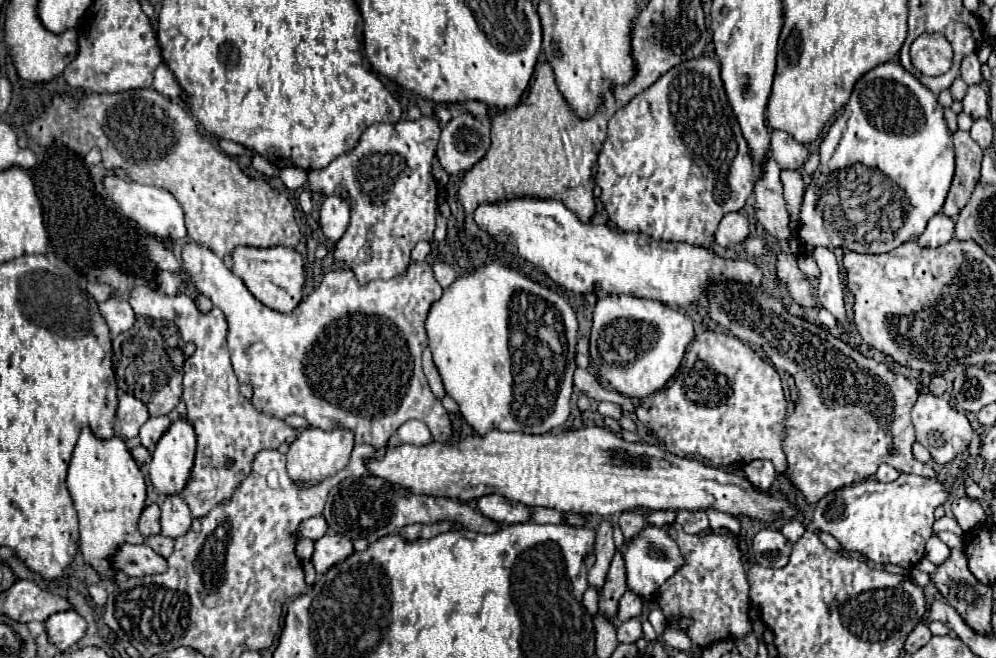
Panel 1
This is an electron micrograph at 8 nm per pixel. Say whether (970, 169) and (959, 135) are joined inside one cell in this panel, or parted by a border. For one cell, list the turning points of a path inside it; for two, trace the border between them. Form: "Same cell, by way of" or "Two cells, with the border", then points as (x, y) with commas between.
Same cell, by way of (961, 152)

